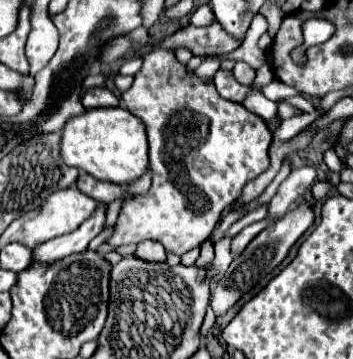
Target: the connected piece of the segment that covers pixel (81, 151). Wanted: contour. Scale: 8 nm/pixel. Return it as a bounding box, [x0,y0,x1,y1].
[60,105,148,185]

